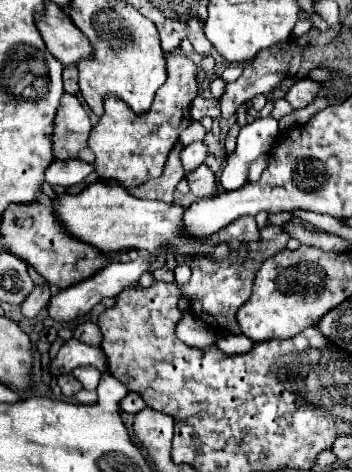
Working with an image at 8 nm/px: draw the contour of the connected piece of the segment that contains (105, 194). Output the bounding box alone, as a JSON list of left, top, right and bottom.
[52,181,230,259]

